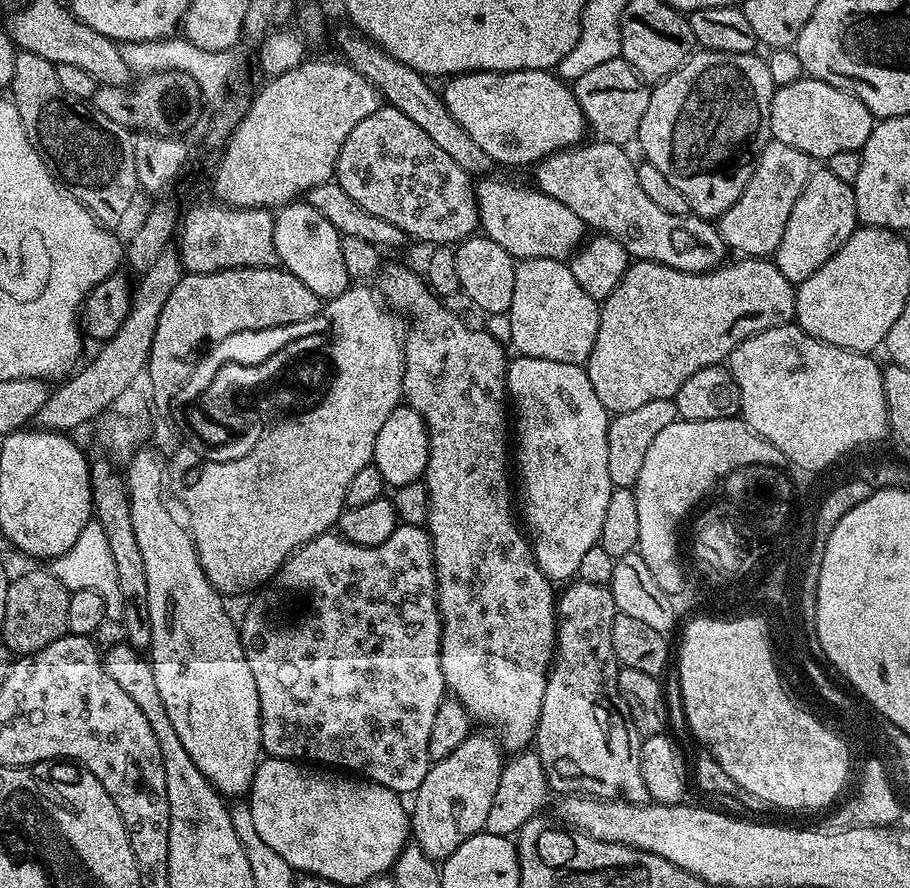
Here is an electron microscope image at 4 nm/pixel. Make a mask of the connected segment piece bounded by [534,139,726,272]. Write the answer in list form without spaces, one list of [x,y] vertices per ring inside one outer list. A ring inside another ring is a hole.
[[[597,139],[596,144],[581,143],[575,148],[563,148],[545,156],[535,165],[535,187],[550,198],[558,198],[562,206],[567,206],[582,218],[582,222],[589,229],[597,233],[614,238],[628,251],[629,257],[638,260],[653,260],[662,266],[670,266],[674,270],[683,272],[708,272],[711,268],[718,268],[725,263],[726,245],[720,237],[720,229],[711,219],[689,214],[679,216],[661,210],[638,183],[637,165],[627,156],[625,149],[619,144],[611,144]]]

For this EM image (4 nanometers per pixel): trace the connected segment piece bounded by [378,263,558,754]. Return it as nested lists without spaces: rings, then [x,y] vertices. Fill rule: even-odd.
[[[385,263],[379,273],[379,280],[378,292],[386,301],[387,307],[397,313],[405,312],[412,319],[412,325],[409,326],[408,332],[406,328],[406,335],[402,340],[404,345],[403,399],[411,408],[418,410],[418,414],[422,414],[428,427],[430,454],[422,479],[425,486],[428,487],[426,527],[428,535],[432,537],[432,553],[436,559],[436,601],[440,607],[440,621],[444,624],[444,633],[440,639],[444,686],[455,699],[459,700],[477,725],[489,724],[492,728],[500,728],[498,740],[505,753],[523,752],[536,739],[536,727],[542,710],[542,698],[546,694],[548,673],[554,659],[556,625],[558,623],[558,596],[555,591],[552,593],[553,581],[549,580],[548,575],[537,566],[531,543],[522,531],[517,517],[516,520],[512,517],[512,496],[508,493],[507,472],[507,468],[510,468],[510,416],[509,413],[508,416],[504,413],[504,404],[506,408],[506,373],[508,370],[508,360],[506,355],[504,356],[506,348],[505,345],[496,341],[489,332],[463,324],[450,309],[444,308],[445,301],[428,287],[428,281],[419,271],[411,272],[410,269],[403,268],[400,264]]]

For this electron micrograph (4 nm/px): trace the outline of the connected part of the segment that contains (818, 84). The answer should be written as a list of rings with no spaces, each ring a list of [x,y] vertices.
[[[801,78],[779,85],[770,102],[772,139],[802,150],[816,162],[827,162],[834,154],[842,154],[842,150],[859,152],[866,138],[870,138],[873,123],[872,112],[858,98],[821,80]]]

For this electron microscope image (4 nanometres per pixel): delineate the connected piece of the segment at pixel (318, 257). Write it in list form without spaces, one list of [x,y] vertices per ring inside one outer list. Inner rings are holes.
[[[307,202],[285,204],[275,213],[275,217],[274,250],[277,261],[287,268],[290,274],[294,274],[294,278],[302,278],[302,282],[306,282],[306,286],[310,286],[310,290],[314,290],[314,294],[318,294],[321,301],[327,302],[345,292],[350,287],[350,277],[346,262],[342,262],[340,232],[334,230],[334,226],[330,226],[330,222],[326,222],[326,218],[322,218],[322,214],[318,214],[318,210],[314,210],[314,206]]]

